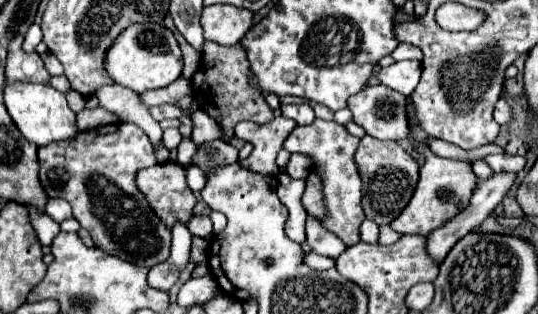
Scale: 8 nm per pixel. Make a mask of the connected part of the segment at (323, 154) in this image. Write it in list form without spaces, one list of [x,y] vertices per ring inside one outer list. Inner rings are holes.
[[[315,119],[307,127],[295,127],[291,133],[291,139],[285,141],[285,149],[291,153],[307,153],[313,157],[313,165],[321,169],[323,177],[323,193],[329,217],[323,219],[323,225],[333,229],[335,235],[343,239],[347,247],[359,243],[359,227],[365,219],[363,207],[361,207],[361,177],[355,169],[355,149],[359,145],[359,139],[349,135],[343,125],[337,125],[335,121],[321,121]]]

